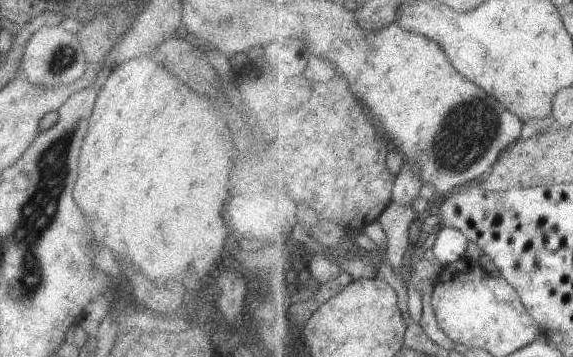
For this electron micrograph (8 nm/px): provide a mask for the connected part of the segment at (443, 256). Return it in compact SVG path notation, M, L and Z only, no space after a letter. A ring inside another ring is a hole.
M450 226L442 228L432 246L435 259L444 266L445 270L448 270L448 266L464 258L468 241L466 234L458 228Z

